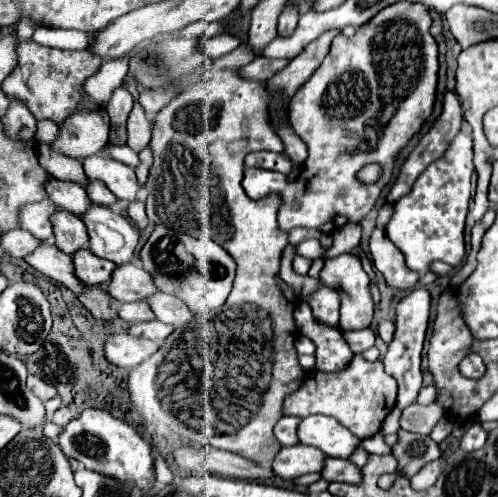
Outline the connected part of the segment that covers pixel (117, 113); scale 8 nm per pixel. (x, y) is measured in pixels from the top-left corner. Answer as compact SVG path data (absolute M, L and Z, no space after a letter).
M119 86L109 104L107 104L107 114L111 118L111 134L109 134L109 140L113 144L125 144L127 142L127 130L125 130L125 122L127 122L127 116L133 108L133 96L123 88Z

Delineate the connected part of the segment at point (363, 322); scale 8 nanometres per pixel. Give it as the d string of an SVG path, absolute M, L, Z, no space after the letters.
M339 254L335 258L325 258L325 266L319 274L321 282L329 288L335 288L341 300L341 320L339 328L341 330L359 330L359 328L369 328L373 320L373 300L369 292L369 276L361 266L361 260L353 254Z

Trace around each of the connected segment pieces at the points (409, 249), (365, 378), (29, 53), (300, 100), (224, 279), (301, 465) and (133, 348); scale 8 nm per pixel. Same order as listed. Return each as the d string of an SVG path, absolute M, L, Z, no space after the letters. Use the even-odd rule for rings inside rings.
M459 130L449 148L441 158L429 164L413 184L413 192L395 202L391 220L387 222L387 236L407 258L407 266L417 270L421 276L427 266L435 260L441 260L451 266L459 266L465 256L465 216L473 190L473 150L471 134Z
M359 354L351 360L349 368L333 374L325 372L313 372L305 378L299 390L289 394L283 402L283 416L313 416L313 414L325 414L339 420L345 428L349 428L359 440L371 438L379 432L383 420L387 414L395 408L397 398L397 382L387 376L383 370L383 362L367 362Z
M21 40L17 52L19 52L19 66L3 82L1 88L9 96L27 100L27 106L37 120L51 120L55 124L63 124L73 114L91 112L85 108L83 84L101 68L101 58L97 54L89 50L49 48L33 40L31 42Z
M395 2L375 14L367 24L357 28L351 38L343 34L337 34L333 38L323 64L315 70L311 80L301 86L289 106L291 126L297 136L305 140L309 150L303 172L295 182L287 182L281 172L261 168L245 170L243 190L251 198L261 198L269 192L279 192L283 196L283 206L279 208L277 216L279 228L283 232L289 232L293 228L313 228L323 234L333 234L333 230L341 228L347 222L363 222L363 218L371 212L381 190L391 180L397 152L409 142L415 132L419 132L421 124L433 110L437 90L437 42L429 34L431 22L433 20L429 8L423 4ZM369 164L381 166L381 176L373 184L365 184L357 178L359 170Z
M155 226L151 236L139 250L139 258L143 270L151 274L157 290L183 300L195 316L219 308L231 292L235 278L235 262L211 238L197 240L183 232L175 232L165 226Z
M295 444L289 448L281 448L279 454L273 460L273 472L275 476L283 480L295 480L309 472L321 472L323 466L323 452L313 446Z
M115 334L105 342L105 358L123 368L133 368L141 364L147 356L151 356L159 344L143 340L143 338L133 338L129 334Z

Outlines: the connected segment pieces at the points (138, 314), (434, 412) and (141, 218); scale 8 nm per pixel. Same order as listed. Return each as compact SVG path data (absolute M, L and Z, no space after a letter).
M129 302L129 304L121 304L119 306L119 316L129 322L129 324L135 324L135 322L147 322L147 320L153 320L153 312L149 310L149 306L145 302Z
M431 402L427 406L411 404L401 414L401 428L407 432L415 432L415 434L431 434L433 426L443 416L445 416L445 410L437 402Z
M137 200L137 204L129 204L127 206L127 214L137 224L139 230L143 230L147 226L147 216L145 216L145 204L143 202Z

